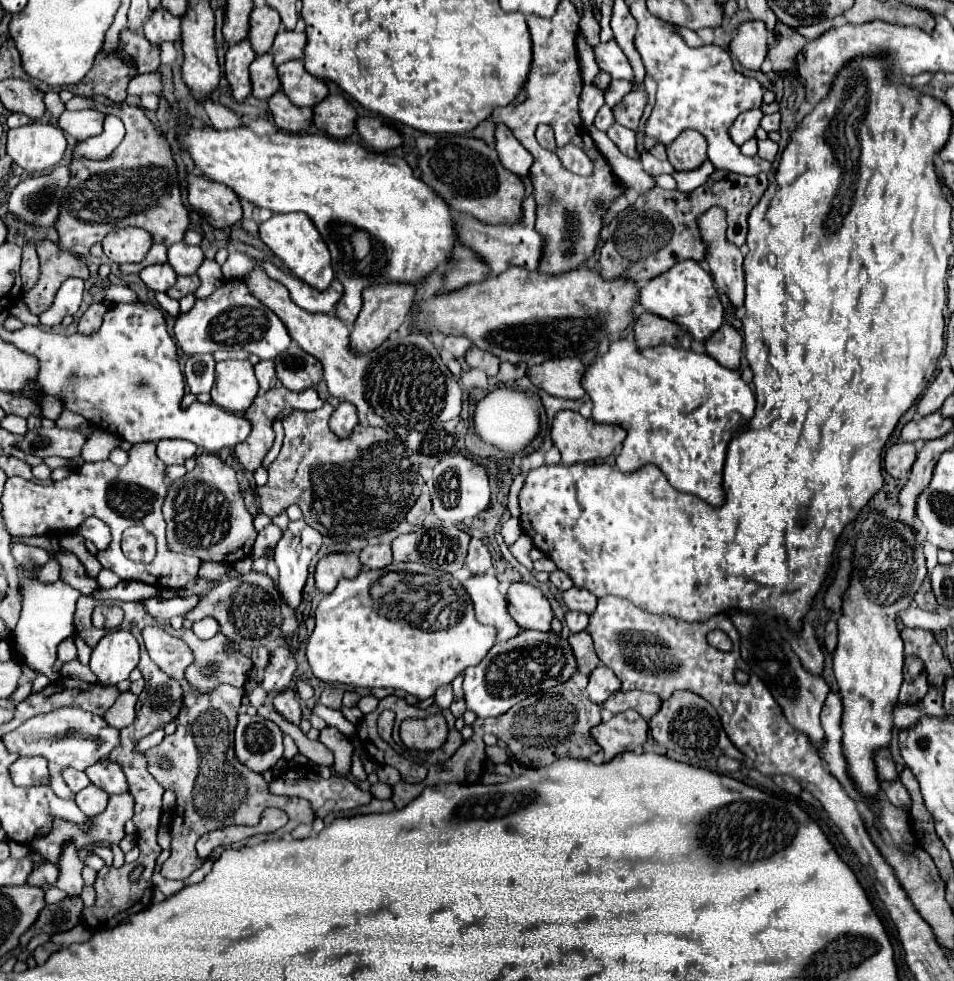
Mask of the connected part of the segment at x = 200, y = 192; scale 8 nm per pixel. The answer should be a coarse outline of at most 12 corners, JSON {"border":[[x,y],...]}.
{"border":[[193,174],[189,204],[213,228],[243,218],[231,188]]}

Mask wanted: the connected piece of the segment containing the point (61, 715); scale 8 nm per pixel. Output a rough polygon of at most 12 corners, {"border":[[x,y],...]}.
{"border":[[63,708],[23,722],[3,742],[85,770],[119,744],[101,716]]}

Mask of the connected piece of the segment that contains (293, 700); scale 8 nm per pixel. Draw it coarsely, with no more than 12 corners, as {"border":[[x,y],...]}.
{"border":[[293,688],[275,694],[271,704],[289,722],[299,724],[301,706]]}

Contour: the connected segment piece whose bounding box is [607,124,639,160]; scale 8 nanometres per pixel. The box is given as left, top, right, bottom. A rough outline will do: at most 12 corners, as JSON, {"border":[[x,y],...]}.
{"border":[[613,124],[607,136],[629,158],[639,158],[635,132]]}

